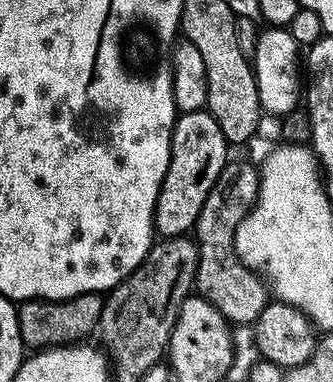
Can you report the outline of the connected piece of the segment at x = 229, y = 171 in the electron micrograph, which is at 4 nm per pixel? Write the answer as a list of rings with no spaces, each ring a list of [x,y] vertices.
[[[242,159],[235,163],[234,160],[227,161],[220,177],[216,177],[216,185],[212,185],[212,193],[208,193],[208,201],[204,201],[204,209],[200,209],[200,217],[194,222],[192,232],[200,233],[198,239],[206,239],[204,249],[210,249],[204,253],[204,257],[198,257],[198,271],[194,274],[197,294],[208,300],[234,325],[253,325],[268,302],[265,282],[255,272],[248,270],[234,251],[236,229],[258,199],[259,174],[255,164],[253,167]]]

